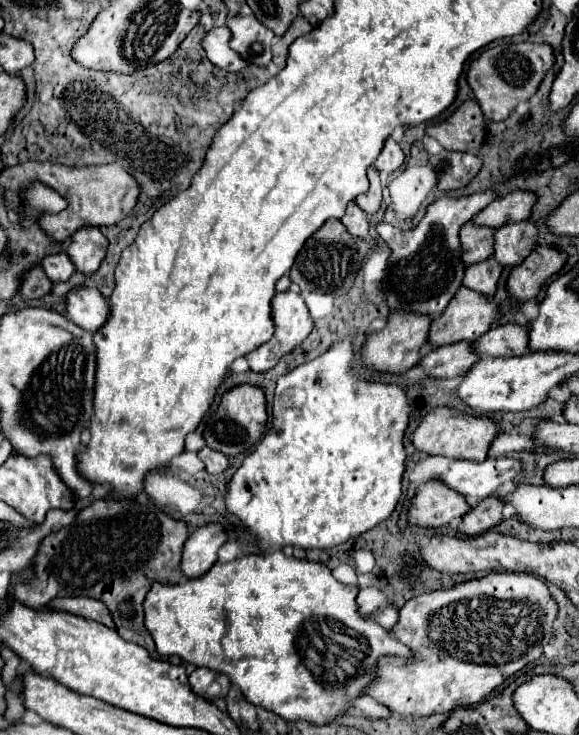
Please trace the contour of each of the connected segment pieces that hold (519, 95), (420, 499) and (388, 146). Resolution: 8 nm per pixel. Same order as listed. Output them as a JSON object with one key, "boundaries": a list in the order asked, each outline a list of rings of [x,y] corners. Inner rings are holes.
{"boundaries":[[[[543,42],[497,44],[483,50],[481,56],[471,62],[467,84],[471,86],[487,120],[505,120],[521,100],[529,100],[537,92],[537,86],[541,84],[545,72],[553,66],[553,62],[553,48]]],[[[433,480],[421,486],[411,498],[407,522],[415,528],[441,528],[449,526],[455,518],[461,518],[469,510],[471,506],[461,494],[449,490],[439,480]]],[[[389,136],[381,154],[379,154],[379,158],[375,160],[375,168],[383,174],[391,174],[403,164],[403,160],[405,160],[405,154],[403,154],[401,146]]]]}

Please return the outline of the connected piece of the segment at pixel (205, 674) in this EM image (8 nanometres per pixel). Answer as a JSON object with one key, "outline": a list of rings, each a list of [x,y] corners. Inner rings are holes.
{"outline":[[[197,668],[189,676],[191,690],[195,690],[195,694],[199,694],[201,698],[209,698],[209,686],[213,682],[219,682],[219,674],[215,670],[209,670],[209,668]]]}

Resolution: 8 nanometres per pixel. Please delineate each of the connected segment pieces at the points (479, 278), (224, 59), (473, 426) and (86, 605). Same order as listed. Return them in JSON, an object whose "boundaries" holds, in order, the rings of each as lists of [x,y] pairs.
{"boundaries":[[[[487,258],[485,262],[479,262],[479,264],[469,266],[465,270],[463,286],[471,288],[471,290],[475,290],[487,298],[493,298],[501,270],[503,270],[503,266],[499,262],[495,262],[493,258]]],[[[227,26],[209,30],[203,38],[203,50],[215,66],[225,68],[229,72],[239,72],[241,68],[245,68],[245,60],[235,50],[229,48],[229,38],[231,32]]],[[[435,408],[421,420],[411,442],[419,452],[425,452],[431,456],[483,462],[487,456],[487,448],[495,436],[497,436],[497,426],[489,418],[475,418],[471,414],[463,414],[451,408]]],[[[55,598],[49,606],[55,610],[67,610],[71,614],[91,618],[95,622],[115,628],[111,612],[107,610],[107,606],[103,606],[103,602],[99,602],[95,598]]]]}

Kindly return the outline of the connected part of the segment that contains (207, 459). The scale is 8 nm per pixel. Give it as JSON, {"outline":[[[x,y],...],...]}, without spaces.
{"outline":[[[207,446],[199,450],[199,458],[205,462],[205,470],[207,470],[209,474],[221,474],[221,472],[229,466],[225,454],[215,452],[215,450],[207,448]]]}

